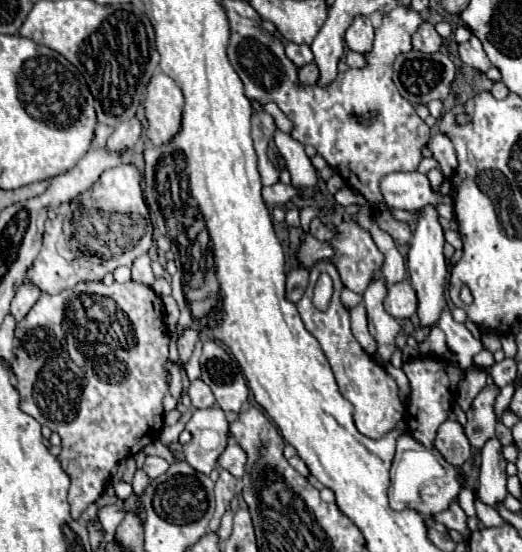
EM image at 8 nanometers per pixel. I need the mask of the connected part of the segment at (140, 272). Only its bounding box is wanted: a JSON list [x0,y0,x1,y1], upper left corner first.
[131,255,153,285]

